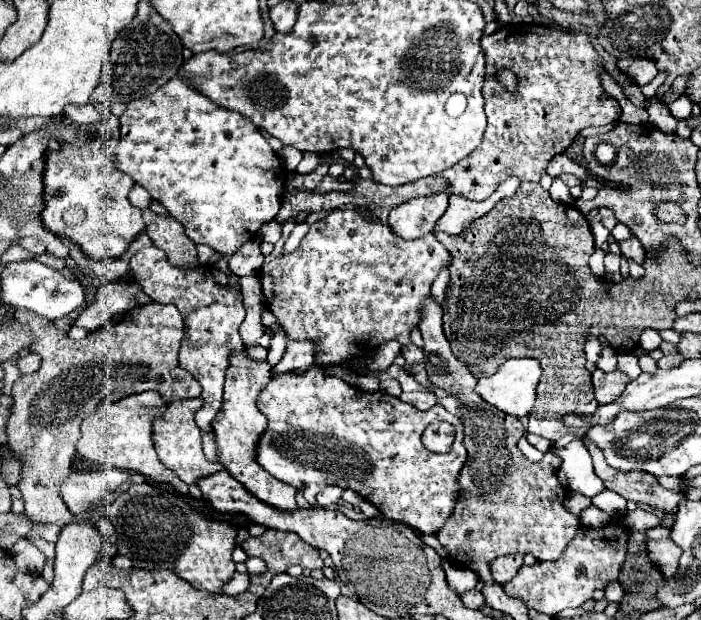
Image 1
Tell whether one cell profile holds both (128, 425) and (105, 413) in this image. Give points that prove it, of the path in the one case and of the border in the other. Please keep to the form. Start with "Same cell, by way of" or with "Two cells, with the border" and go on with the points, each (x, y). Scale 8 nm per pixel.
Same cell, by way of (116, 421)

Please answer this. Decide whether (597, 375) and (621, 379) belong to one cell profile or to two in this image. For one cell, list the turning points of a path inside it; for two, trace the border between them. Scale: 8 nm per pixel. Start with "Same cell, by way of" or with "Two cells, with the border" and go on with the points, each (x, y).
Same cell, by way of (607, 381)

